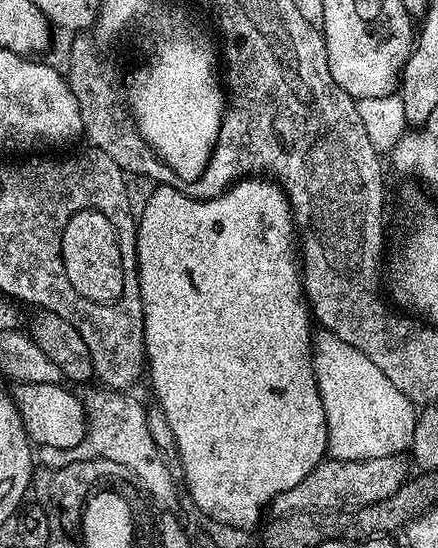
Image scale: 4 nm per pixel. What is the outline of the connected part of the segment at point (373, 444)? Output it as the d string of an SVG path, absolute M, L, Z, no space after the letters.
M319 330L314 337L314 376L326 414L326 445L333 458L375 459L409 448L415 406L360 349L352 349L348 341L340 341L331 331Z

